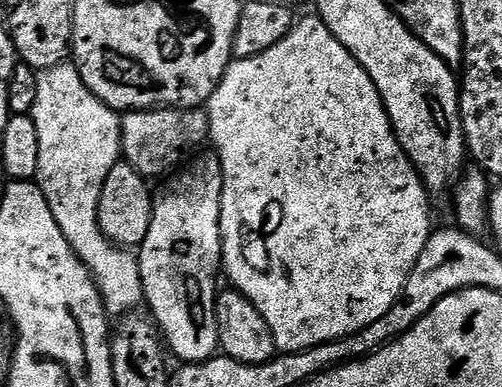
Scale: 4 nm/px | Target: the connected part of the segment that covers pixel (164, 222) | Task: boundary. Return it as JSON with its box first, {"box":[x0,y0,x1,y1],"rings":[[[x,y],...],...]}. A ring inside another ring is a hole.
{"box":[137,155,223,364],"rings":[[[196,155],[190,163],[180,167],[166,181],[168,184],[160,192],[157,192],[151,209],[149,234],[145,234],[145,242],[137,249],[139,277],[143,283],[143,298],[146,307],[151,307],[150,315],[153,317],[170,355],[172,357],[175,355],[183,364],[196,363],[195,352],[210,353],[212,351],[212,349],[210,350],[211,344],[213,348],[213,342],[219,339],[217,314],[215,313],[217,295],[215,275],[220,275],[223,263],[223,235],[219,229],[221,198],[223,197],[223,171],[218,155],[203,155]]]}

